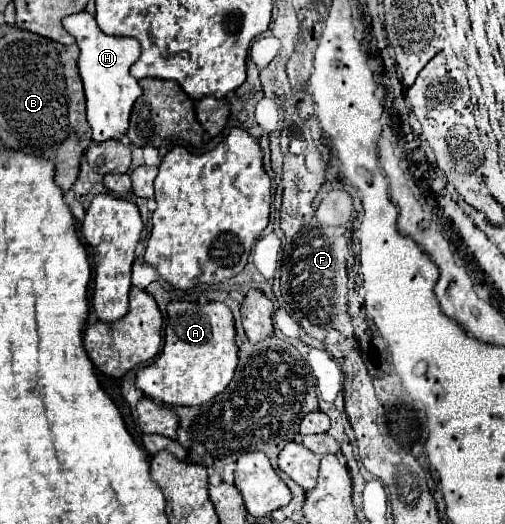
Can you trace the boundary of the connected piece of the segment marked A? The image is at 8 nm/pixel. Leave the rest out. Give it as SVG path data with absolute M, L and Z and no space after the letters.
M183 303L167 305L167 327L163 353L135 375L135 387L157 403L201 405L221 393L233 379L237 367L237 343L233 315L223 303Z

